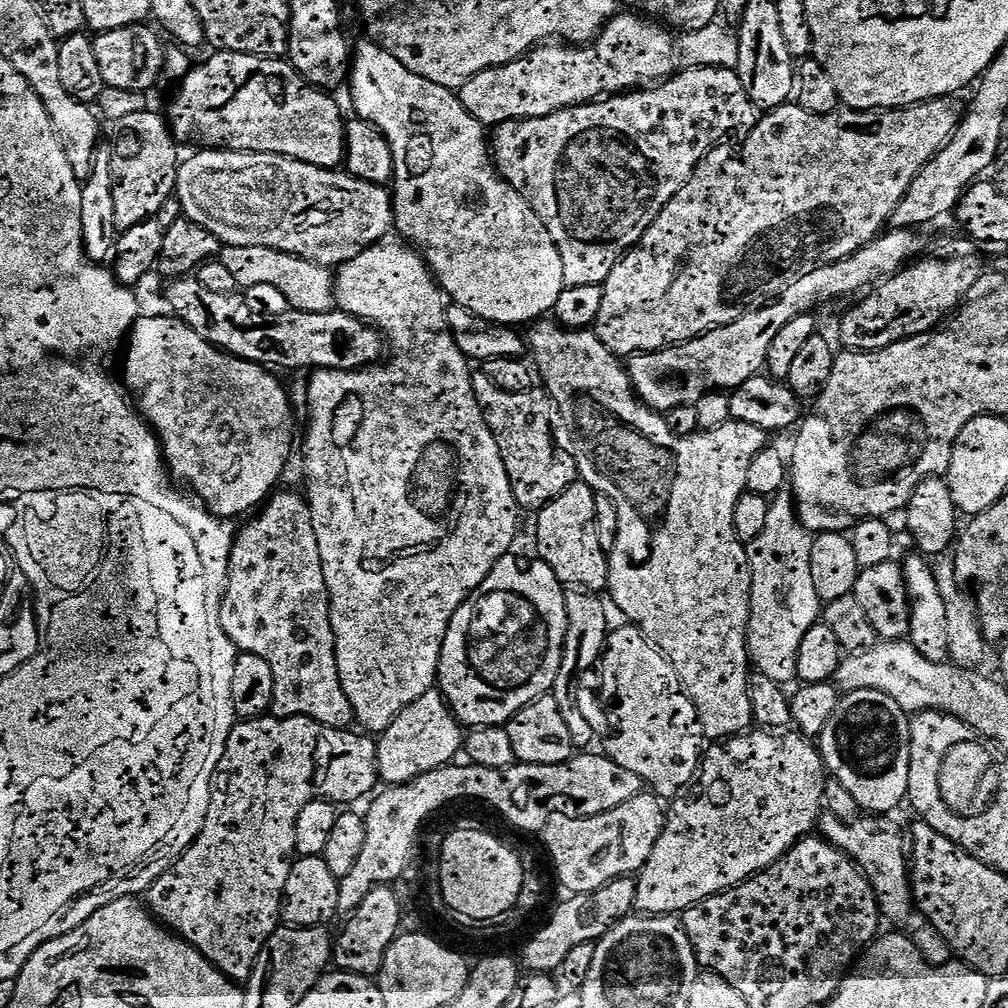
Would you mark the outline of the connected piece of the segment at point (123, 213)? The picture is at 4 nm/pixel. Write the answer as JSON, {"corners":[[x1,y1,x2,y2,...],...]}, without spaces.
{"corners":[[128,112,112,128,112,193,117,233,159,217,160,207,171,201,176,188,177,141,165,119,154,112]]}

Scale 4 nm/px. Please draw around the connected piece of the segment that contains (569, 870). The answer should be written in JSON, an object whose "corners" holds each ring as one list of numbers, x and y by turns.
{"corners":[[644,790,641,791,636,796,622,802,621,805,614,806,612,810,606,810,602,814,597,816,587,816,581,820,571,820,565,816,549,816,548,823,544,825,542,829,542,837,544,836,544,844,548,847,548,856,552,859,552,864,556,867,556,876,560,879,560,884,564,888,569,888,567,891,572,894,579,894,582,892,596,892,599,888,607,888,609,882,612,880,618,880,627,877,629,874,639,873,640,869,644,867,644,864,650,858,650,854,658,838,660,837,660,831,664,827,664,821,666,819,665,813,662,811,660,813,661,801,657,799,651,791]]}

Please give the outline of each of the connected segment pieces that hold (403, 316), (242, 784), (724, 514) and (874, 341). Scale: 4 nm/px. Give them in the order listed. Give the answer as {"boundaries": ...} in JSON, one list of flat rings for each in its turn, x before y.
{"boundaries":[[[379,242,370,245,353,260,339,265,334,272,335,307,341,312,349,312,356,316,359,312,364,312,362,308,368,306,367,323,379,329,390,341,388,364,380,362,363,369,368,375,368,550,364,550,364,546,356,550,348,548,348,552,340,554,340,558,348,564,350,570,342,572,342,564,334,564,334,572,324,572,330,602,330,622,336,639,340,685,352,707,355,723,357,725,360,723,365,728,363,731,368,734,384,732,403,708,410,706,410,702,422,698,422,694,433,689,438,680,440,655,448,633,448,624,454,618,458,606,466,602,468,595,487,578,494,565,513,551,512,543,516,540,516,512,518,513,518,505,512,493,512,483,506,474,506,466,502,466,502,454,498,450,498,442,494,442,494,434,490,434,490,426,486,426,484,415,476,401,472,385,473,365,468,357,462,354,448,325,448,313,446,303,444,304,445,293,437,284,436,277,432,275,419,251,413,250,404,242,388,243]],[[275,714,240,720,230,730,224,753,212,776,212,793,202,830,196,841,153,882,146,893,151,915,161,925,183,937,229,980,241,982,247,978,252,963,261,959,268,947,268,939,281,923,284,891,293,865,293,861,288,860,292,827,302,806,319,799,330,800,337,806,352,806,355,800,362,799,378,784,377,741,360,736,355,736,352,730,327,728,305,716,281,718]],[[541,323,539,326,541,328,536,328,532,332,532,340,530,336,530,352,533,352,536,355,536,360,540,363,540,372,538,368,538,376,540,376,544,381,542,381,543,387,546,389,549,396,552,397,552,403,554,405,555,415,558,417,558,423,555,425,554,431,556,433,556,443,558,445,559,451,563,453,565,457,574,465,576,470,576,475,579,477,583,483,589,484,592,487,592,491,601,495,608,496,614,502,616,507,616,513,618,514,618,530,616,531,616,541,612,547,612,551,608,556,608,587,607,591,612,592,612,600,629,616,631,623,639,627,640,631,652,641,653,644,659,648,660,653,666,657,670,662,670,666,676,672,676,679,681,685,686,689,689,698,692,700,692,705,696,707,696,714,700,722,701,733,705,737,709,736,709,741,712,742,723,742,731,737,741,735,753,727,754,719,752,715,752,706,751,698,749,696,750,691,750,681,748,682,748,668,750,672,750,657,748,655,748,640,746,637,746,629,748,627,748,585,746,583,746,572,742,567,742,545,739,540,736,538,736,531,732,525,732,519,734,518,734,506,738,502,738,498,744,495,746,491,746,470,750,468,750,462,754,462,754,458,762,449,769,447,770,436,769,433,764,432,758,426,753,424,747,424,746,422,738,422,737,420,728,418,725,419,725,424,720,424,717,428,712,428,709,432,703,432,703,430,697,431,691,436,676,436,668,428,667,419,661,413,653,412,651,408,644,407,639,400,634,398,634,393,626,379,626,370,625,367,621,364,621,361,617,359,613,353,609,352,608,347,597,338,595,331,592,330,569,330,565,327,557,326,555,323,544,324]],[[963,239,954,241,945,250,944,256,928,256,917,264,909,263,877,283,865,300,858,301,841,318,840,340,844,343,843,347,857,352,876,352,894,342,929,332,949,314,955,313,982,271,980,256,976,253,977,245,971,239]]]}

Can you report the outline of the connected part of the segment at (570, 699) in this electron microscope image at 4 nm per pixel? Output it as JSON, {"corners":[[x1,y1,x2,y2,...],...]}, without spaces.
{"corners":[[576,590,564,601,568,626,564,629,564,643,560,654,560,669,554,685,554,695,558,702,558,710,562,710,562,718,572,735,573,745,576,746,591,742,592,724,576,709,576,696,572,693,572,683,575,682,579,672,597,667,610,631,610,623,608,624,607,618,604,617,604,604,600,599,599,595]]}

